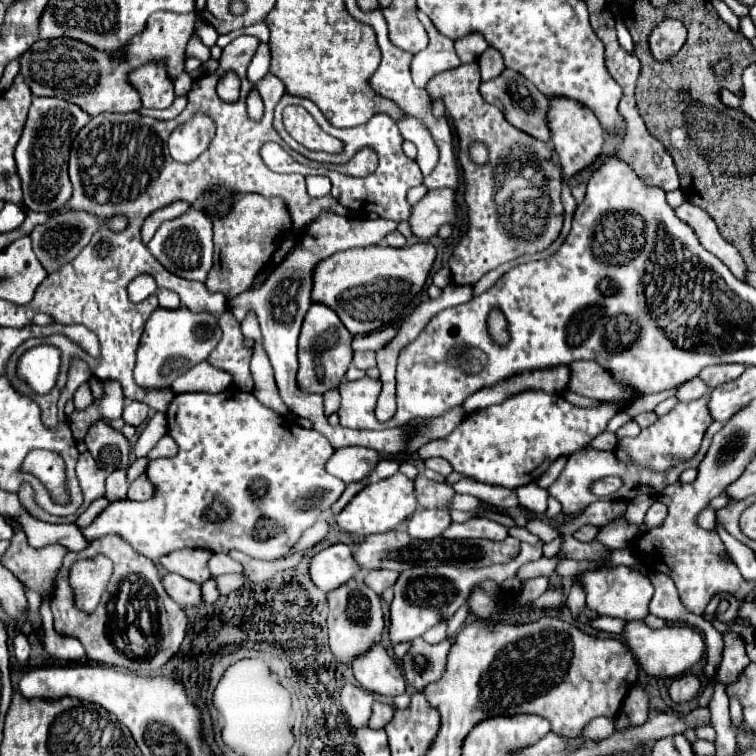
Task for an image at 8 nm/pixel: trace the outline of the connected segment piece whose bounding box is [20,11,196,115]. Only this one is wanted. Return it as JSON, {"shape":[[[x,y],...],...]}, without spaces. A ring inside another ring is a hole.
{"shape":[[[156,11],[148,17],[144,31],[132,37],[132,41],[116,53],[96,51],[90,45],[72,41],[70,37],[40,39],[20,57],[20,73],[36,97],[58,97],[72,101],[90,115],[100,115],[106,111],[138,111],[142,101],[136,87],[128,81],[128,75],[140,65],[162,61],[168,77],[174,81],[184,71],[184,53],[194,33],[194,19],[196,13],[176,15],[168,11]]]}

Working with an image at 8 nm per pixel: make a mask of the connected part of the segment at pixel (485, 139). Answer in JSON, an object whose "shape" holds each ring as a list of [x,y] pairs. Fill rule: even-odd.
{"shape":[[[477,62],[444,71],[436,75],[426,87],[432,99],[440,97],[446,115],[452,119],[456,133],[460,137],[458,159],[464,173],[470,225],[448,261],[452,281],[456,285],[474,285],[482,275],[506,261],[512,261],[526,253],[544,251],[560,235],[564,219],[564,207],[560,197],[562,173],[558,177],[560,165],[554,159],[554,149],[548,141],[544,143],[512,127],[498,107],[488,105],[480,97],[479,87],[480,71]],[[476,141],[488,147],[490,157],[486,165],[476,165],[470,161],[470,145]]]}

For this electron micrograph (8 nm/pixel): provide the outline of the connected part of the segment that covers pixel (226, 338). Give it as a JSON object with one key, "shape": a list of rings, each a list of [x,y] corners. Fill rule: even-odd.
{"shape":[[[226,309],[218,317],[218,323],[220,323],[220,329],[224,331],[224,335],[222,335],[222,341],[218,343],[218,347],[214,349],[214,353],[208,357],[208,363],[232,373],[234,383],[238,387],[252,391],[252,387],[254,387],[252,373],[250,373],[252,349],[244,349],[244,345],[242,345],[244,335],[230,309]]]}

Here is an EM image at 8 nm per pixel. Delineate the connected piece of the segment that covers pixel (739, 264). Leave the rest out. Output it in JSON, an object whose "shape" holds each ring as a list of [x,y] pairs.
{"shape":[[[686,201],[676,210],[676,215],[686,225],[689,225],[696,233],[700,245],[704,245],[704,249],[708,249],[712,255],[716,255],[720,261],[724,261],[724,265],[728,265],[728,269],[732,269],[732,273],[736,273],[736,279],[746,283],[746,265],[744,259],[740,257],[738,249],[732,247],[720,233],[714,219],[708,215],[702,208]]]}

